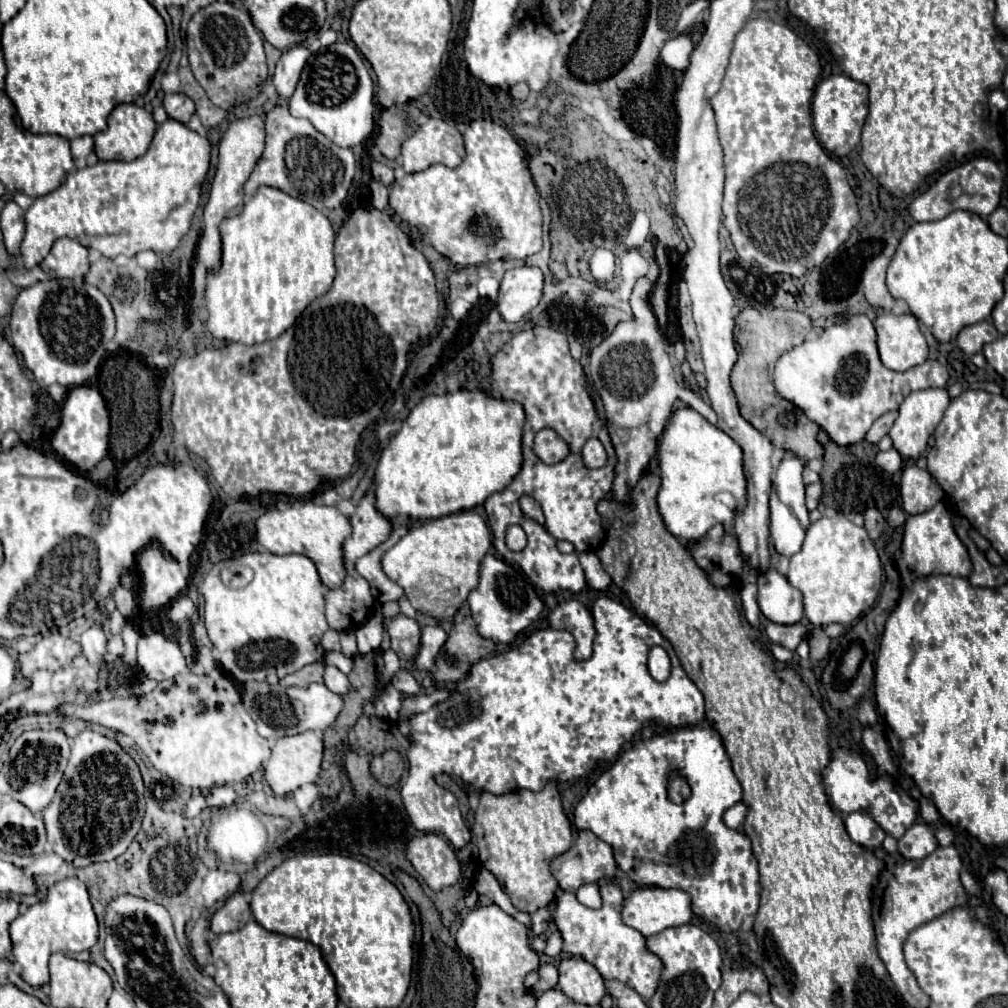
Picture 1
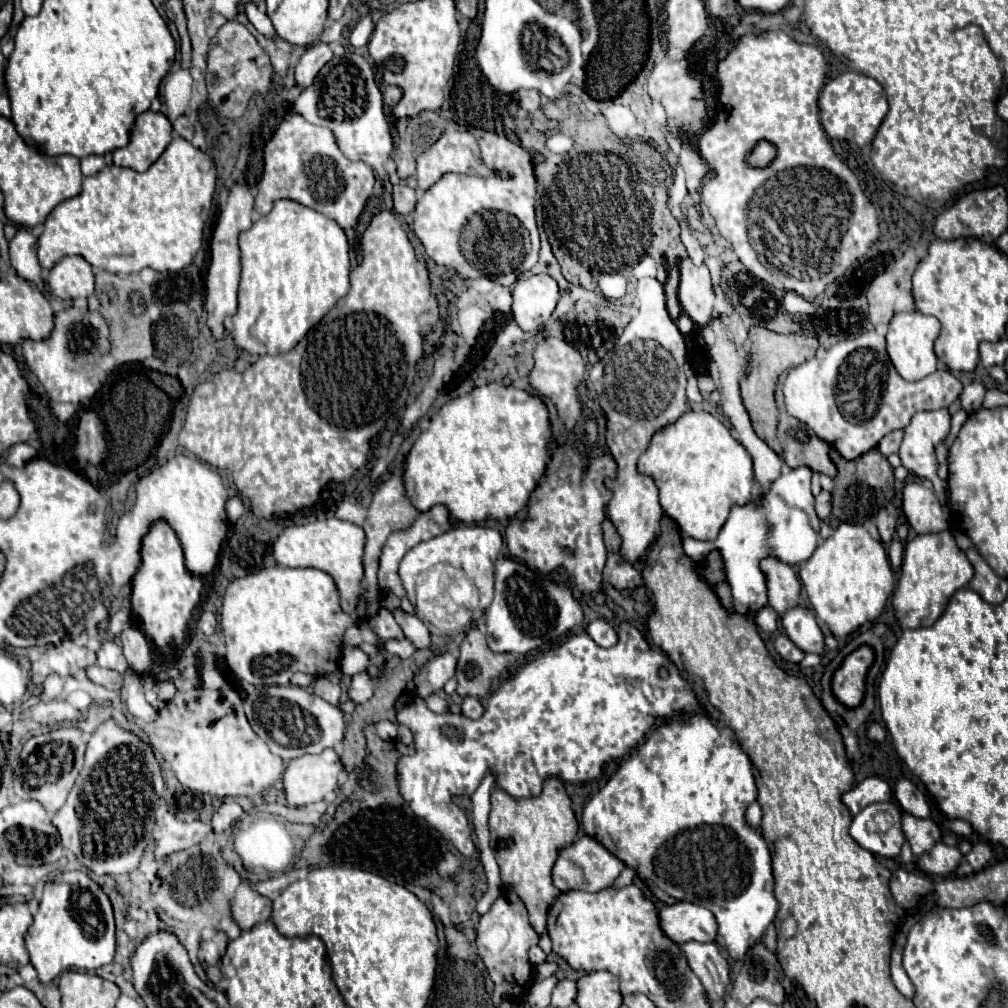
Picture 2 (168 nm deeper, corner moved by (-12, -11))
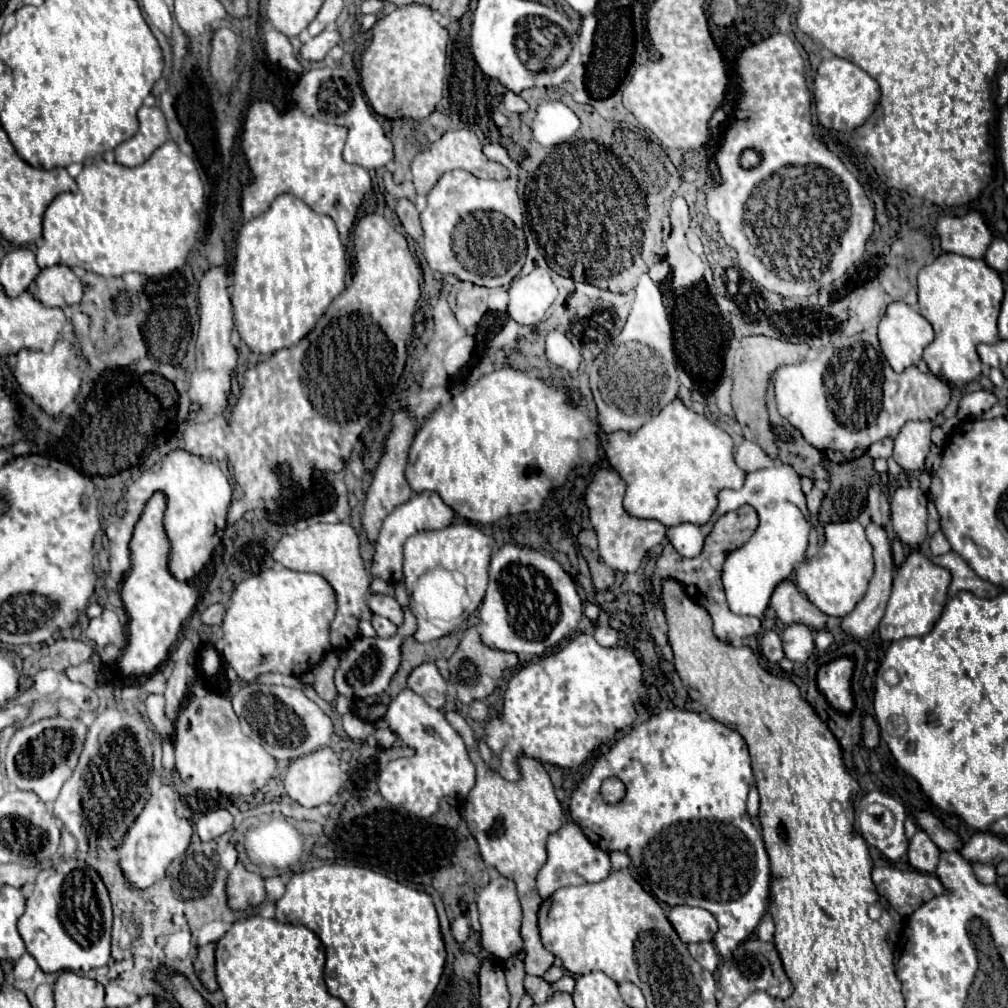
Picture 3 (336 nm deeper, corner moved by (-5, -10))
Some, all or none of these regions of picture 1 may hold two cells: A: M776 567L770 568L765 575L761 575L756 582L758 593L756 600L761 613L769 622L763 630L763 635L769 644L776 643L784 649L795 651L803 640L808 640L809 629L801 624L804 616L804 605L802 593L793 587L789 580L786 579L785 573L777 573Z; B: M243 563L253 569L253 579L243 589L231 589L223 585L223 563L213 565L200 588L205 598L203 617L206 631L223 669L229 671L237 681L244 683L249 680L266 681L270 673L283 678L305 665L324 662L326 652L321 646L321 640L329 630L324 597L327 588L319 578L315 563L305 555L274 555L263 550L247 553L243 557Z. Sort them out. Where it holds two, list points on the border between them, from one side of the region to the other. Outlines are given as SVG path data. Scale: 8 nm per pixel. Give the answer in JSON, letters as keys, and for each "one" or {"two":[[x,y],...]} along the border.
{"A":{"two":[[769,622],[777,622],[779,624],[800,622]]},"B":"one"}

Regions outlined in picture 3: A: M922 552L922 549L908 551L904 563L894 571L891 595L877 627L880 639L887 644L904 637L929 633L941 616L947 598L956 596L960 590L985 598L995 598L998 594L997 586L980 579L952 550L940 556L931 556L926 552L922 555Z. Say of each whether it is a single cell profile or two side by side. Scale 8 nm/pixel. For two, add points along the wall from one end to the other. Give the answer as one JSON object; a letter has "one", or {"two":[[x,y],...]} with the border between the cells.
{"A":{"two":[[929,555],[935,564],[942,566],[949,573],[951,579],[947,590],[950,596]]}}

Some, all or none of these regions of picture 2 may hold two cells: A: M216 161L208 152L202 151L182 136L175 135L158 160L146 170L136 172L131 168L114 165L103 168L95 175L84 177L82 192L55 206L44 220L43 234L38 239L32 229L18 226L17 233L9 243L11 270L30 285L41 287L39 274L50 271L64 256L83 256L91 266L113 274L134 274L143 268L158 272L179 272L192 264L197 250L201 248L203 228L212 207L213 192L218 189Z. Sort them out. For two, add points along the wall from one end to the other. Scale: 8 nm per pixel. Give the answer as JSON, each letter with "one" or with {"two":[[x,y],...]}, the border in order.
{"A":{"two":[[38,239],[36,254],[43,272]]}}

